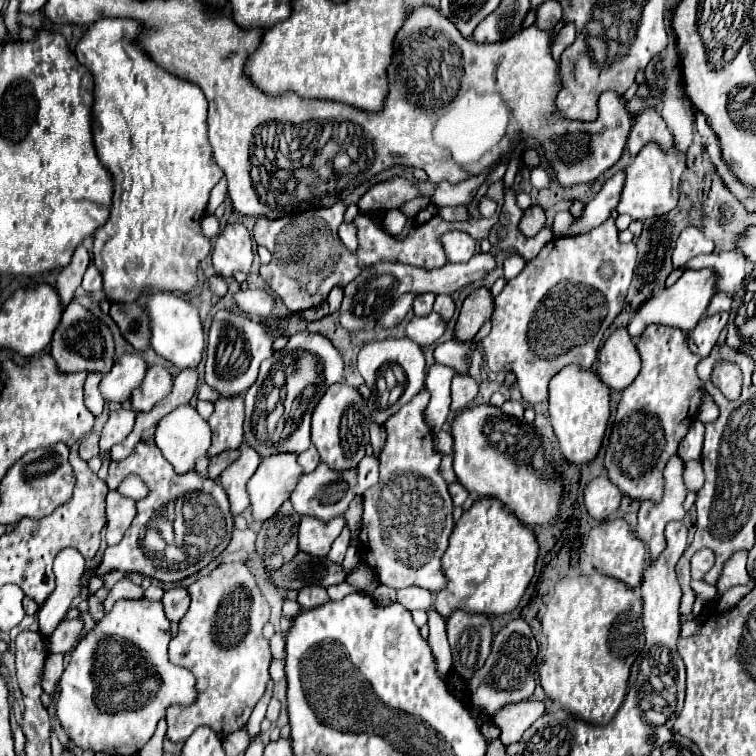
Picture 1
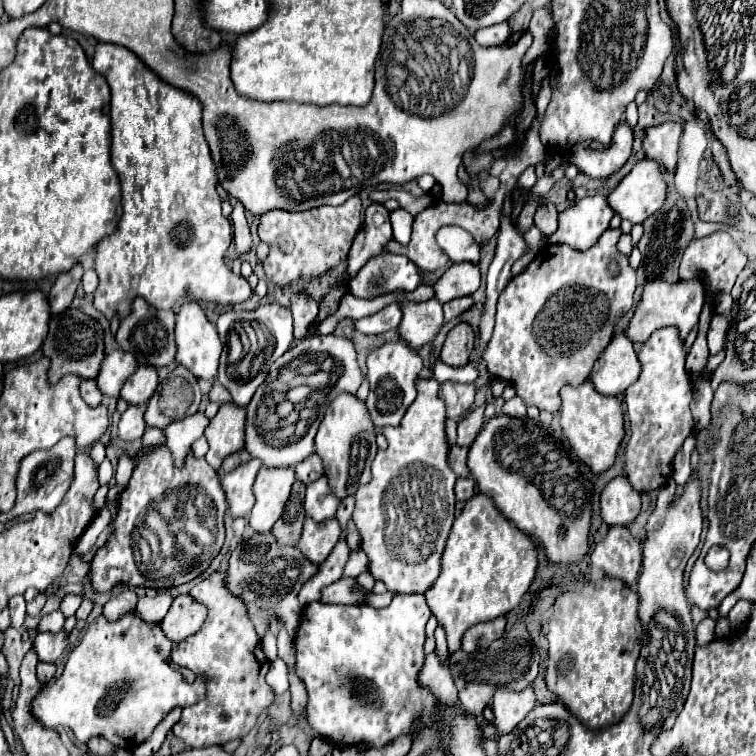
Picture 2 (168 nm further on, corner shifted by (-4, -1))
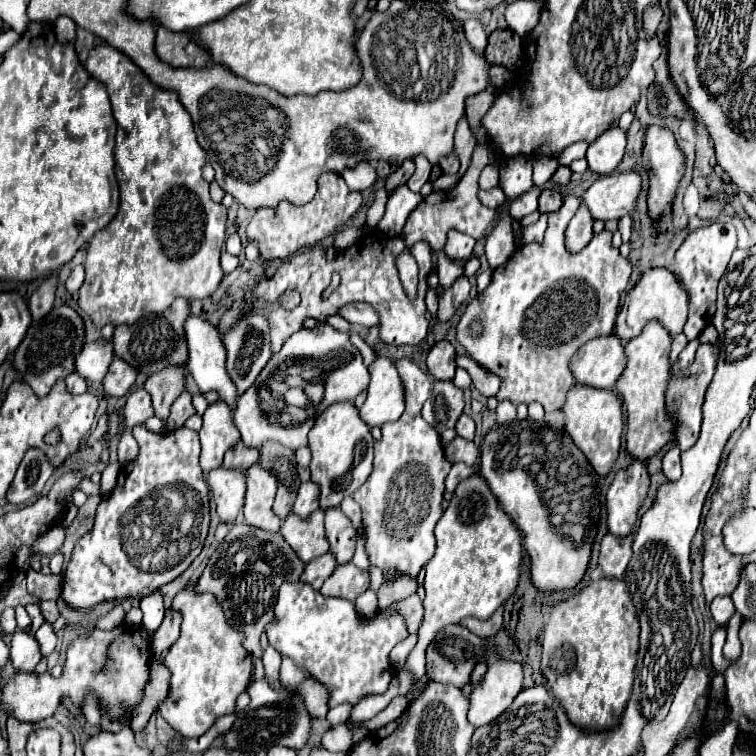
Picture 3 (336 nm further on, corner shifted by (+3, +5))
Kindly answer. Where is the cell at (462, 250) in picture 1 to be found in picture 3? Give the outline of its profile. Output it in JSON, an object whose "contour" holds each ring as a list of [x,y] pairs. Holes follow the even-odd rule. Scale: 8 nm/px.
{"contour":[[[450,231],[448,233],[448,243],[444,247],[446,255],[450,259],[460,259],[460,261],[468,261],[472,257],[472,249],[474,249],[474,239],[464,235],[464,233],[458,233],[458,231]]]}

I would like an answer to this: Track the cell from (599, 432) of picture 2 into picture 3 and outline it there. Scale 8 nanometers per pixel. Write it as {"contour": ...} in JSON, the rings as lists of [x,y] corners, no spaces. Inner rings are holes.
{"contour":[[[576,383],[570,387],[562,411],[566,417],[566,423],[564,423],[566,433],[578,445],[578,449],[582,449],[582,453],[586,455],[594,471],[598,475],[606,475],[618,457],[620,437],[622,437],[622,427],[624,427],[620,397],[614,391],[602,391],[602,389]]]}

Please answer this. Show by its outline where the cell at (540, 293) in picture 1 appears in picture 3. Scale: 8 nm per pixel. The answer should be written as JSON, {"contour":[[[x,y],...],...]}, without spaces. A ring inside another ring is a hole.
{"contour":[[[564,193],[564,203],[560,211],[550,213],[546,239],[542,245],[524,245],[520,247],[506,265],[498,267],[492,275],[492,283],[484,293],[478,293],[476,299],[470,301],[466,313],[458,321],[458,343],[472,353],[472,357],[490,373],[496,373],[504,383],[496,393],[498,401],[508,399],[514,405],[538,401],[546,411],[562,409],[566,393],[570,385],[574,385],[574,377],[570,373],[572,355],[590,339],[610,335],[614,331],[614,321],[618,313],[620,293],[626,289],[628,279],[632,275],[632,265],[624,259],[618,249],[612,247],[612,233],[602,231],[594,235],[592,243],[588,243],[580,253],[568,253],[564,243],[564,231],[575,215],[580,200],[574,193]],[[472,321],[480,321],[482,333],[478,337],[472,335]]]}

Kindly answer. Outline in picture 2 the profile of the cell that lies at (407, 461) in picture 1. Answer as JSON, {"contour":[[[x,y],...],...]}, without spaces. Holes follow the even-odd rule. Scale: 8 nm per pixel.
{"contour":[[[417,379],[417,397],[415,401],[411,403],[409,411],[405,413],[401,425],[397,427],[385,427],[381,429],[381,433],[387,437],[389,441],[389,447],[385,451],[377,451],[375,455],[375,461],[371,465],[371,471],[373,471],[373,481],[369,485],[363,485],[357,489],[355,493],[355,511],[353,511],[353,521],[359,529],[359,535],[361,535],[361,549],[367,553],[369,557],[369,571],[371,575],[377,579],[377,581],[383,581],[387,585],[389,591],[393,593],[425,593],[433,583],[435,579],[439,577],[441,573],[441,553],[443,553],[443,547],[445,547],[445,541],[449,537],[449,531],[451,531],[451,525],[453,525],[453,519],[455,519],[455,493],[453,493],[453,485],[455,485],[455,479],[457,475],[451,471],[449,463],[447,463],[447,453],[449,453],[449,443],[445,439],[445,403],[439,399],[437,391],[439,391],[439,383],[435,379]]]}

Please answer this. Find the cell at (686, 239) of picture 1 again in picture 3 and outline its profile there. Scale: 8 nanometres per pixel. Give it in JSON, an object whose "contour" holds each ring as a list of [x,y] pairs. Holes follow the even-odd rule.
{"contour":[[[710,223],[696,231],[690,231],[680,249],[676,251],[676,273],[682,285],[690,293],[690,313],[684,325],[684,335],[692,341],[698,339],[700,331],[712,323],[712,315],[716,311],[716,287],[722,279],[732,253],[736,251],[736,229],[732,223]]]}

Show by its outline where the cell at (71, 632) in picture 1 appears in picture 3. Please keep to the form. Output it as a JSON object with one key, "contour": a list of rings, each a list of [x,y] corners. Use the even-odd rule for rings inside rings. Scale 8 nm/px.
{"contour":[[[16,631],[10,643],[10,659],[16,671],[32,673],[36,663],[40,661],[40,643],[30,631]]]}

